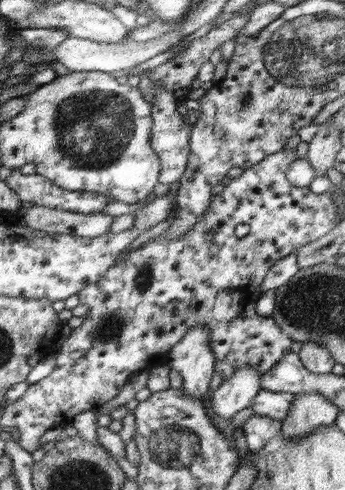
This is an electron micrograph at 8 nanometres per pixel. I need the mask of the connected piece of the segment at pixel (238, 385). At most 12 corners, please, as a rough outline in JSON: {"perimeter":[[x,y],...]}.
{"perimeter":[[242,366],[213,391],[226,419],[253,403],[261,373]]}

